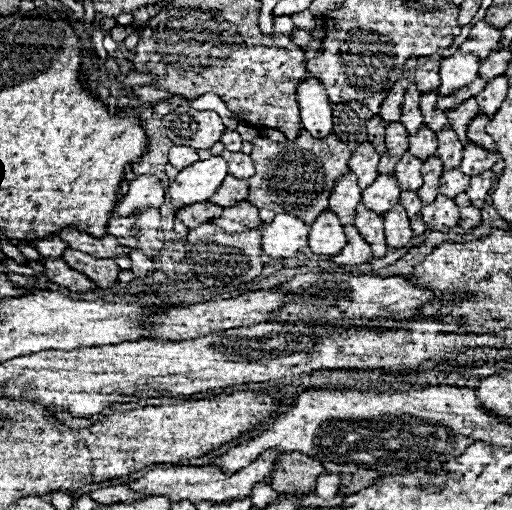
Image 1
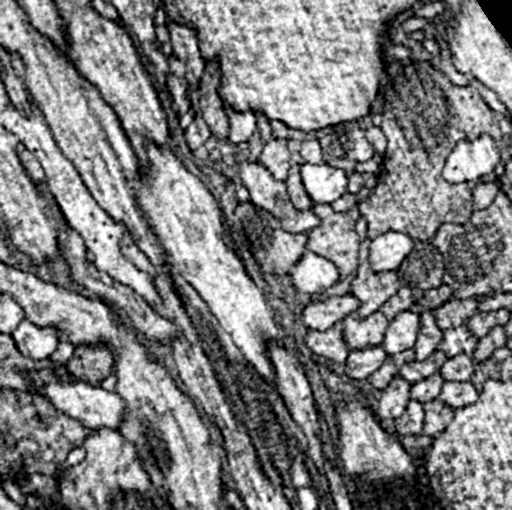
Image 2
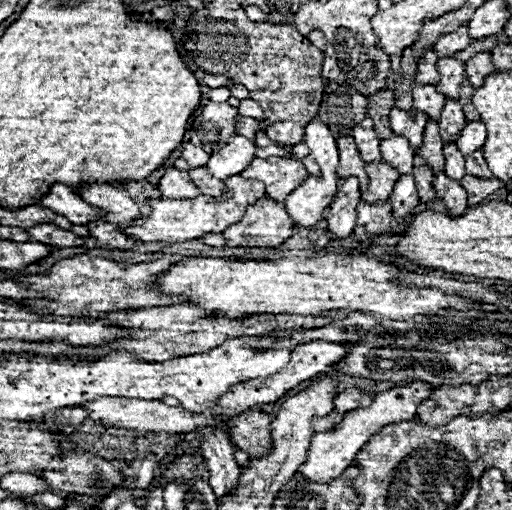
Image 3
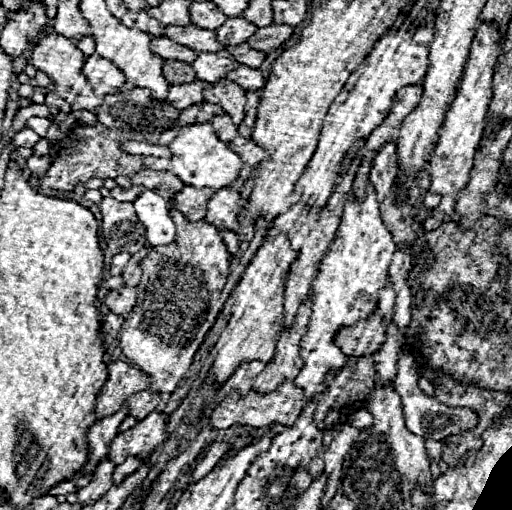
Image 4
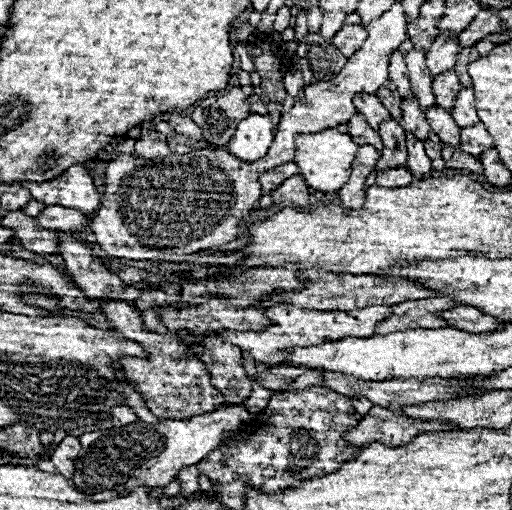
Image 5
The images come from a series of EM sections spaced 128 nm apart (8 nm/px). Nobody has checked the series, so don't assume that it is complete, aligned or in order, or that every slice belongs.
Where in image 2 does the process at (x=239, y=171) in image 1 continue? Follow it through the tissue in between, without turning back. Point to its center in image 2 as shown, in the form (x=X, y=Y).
(x=348, y=202)

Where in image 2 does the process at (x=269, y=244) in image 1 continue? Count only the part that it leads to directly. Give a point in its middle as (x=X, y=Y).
(x=311, y=274)

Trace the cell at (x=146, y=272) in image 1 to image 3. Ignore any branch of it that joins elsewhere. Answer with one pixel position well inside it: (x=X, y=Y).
(x=109, y=234)

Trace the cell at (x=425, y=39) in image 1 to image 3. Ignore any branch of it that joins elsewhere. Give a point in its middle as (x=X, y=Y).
(x=346, y=20)

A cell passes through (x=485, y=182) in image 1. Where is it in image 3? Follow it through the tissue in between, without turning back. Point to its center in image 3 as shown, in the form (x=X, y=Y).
(x=476, y=164)

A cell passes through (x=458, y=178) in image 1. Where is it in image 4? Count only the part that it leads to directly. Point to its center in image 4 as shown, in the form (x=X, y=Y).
(x=235, y=31)

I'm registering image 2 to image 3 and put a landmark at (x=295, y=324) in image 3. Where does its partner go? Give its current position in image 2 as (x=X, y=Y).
(x=214, y=322)

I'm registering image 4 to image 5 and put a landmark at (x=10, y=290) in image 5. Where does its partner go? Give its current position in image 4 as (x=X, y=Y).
(x=178, y=491)

